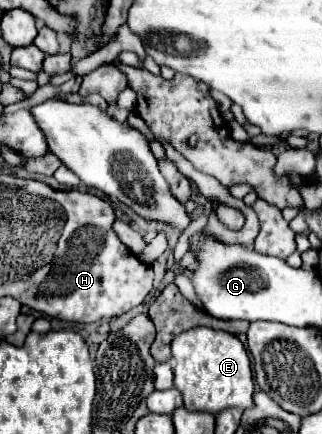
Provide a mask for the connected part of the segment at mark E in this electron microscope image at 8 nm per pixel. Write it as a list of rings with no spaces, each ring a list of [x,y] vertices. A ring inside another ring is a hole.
[[[192,328],[172,340],[174,358],[174,386],[184,398],[186,410],[204,410],[218,414],[226,408],[252,408],[254,374],[250,366],[250,356],[244,344],[230,332],[212,328]]]

